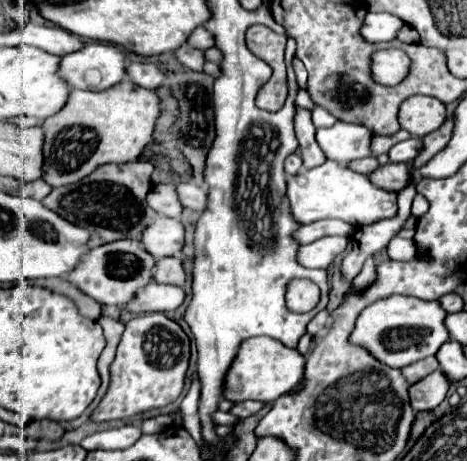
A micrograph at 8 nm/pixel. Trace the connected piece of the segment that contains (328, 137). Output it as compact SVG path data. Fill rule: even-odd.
M337 121L333 127L317 129L317 143L327 159L349 163L355 159L371 157L371 141L375 131L359 123Z

